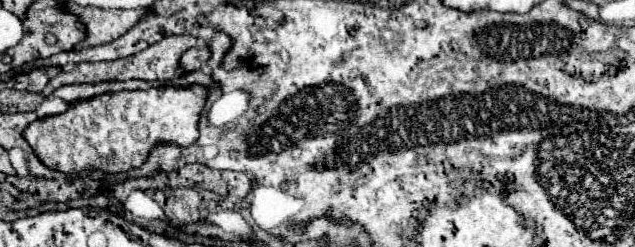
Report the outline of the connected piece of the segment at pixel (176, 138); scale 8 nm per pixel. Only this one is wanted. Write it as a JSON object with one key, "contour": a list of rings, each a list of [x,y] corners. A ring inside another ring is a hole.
{"contour":[[[201,86],[107,92],[89,100],[73,102],[61,114],[31,122],[23,130],[23,138],[45,166],[63,174],[75,174],[81,170],[123,174],[131,168],[141,168],[151,150],[159,144],[193,144],[199,138],[197,122],[205,106],[205,98],[207,92]]]}

